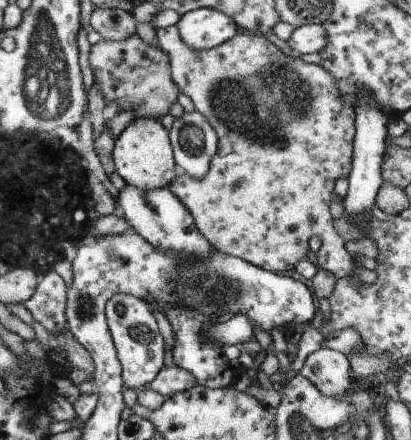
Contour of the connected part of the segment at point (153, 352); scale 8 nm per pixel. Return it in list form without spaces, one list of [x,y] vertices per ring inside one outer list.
[[[124,292],[113,295],[105,305],[106,324],[117,349],[126,388],[140,390],[148,387],[156,379],[164,363],[164,339],[148,306],[145,301]]]

